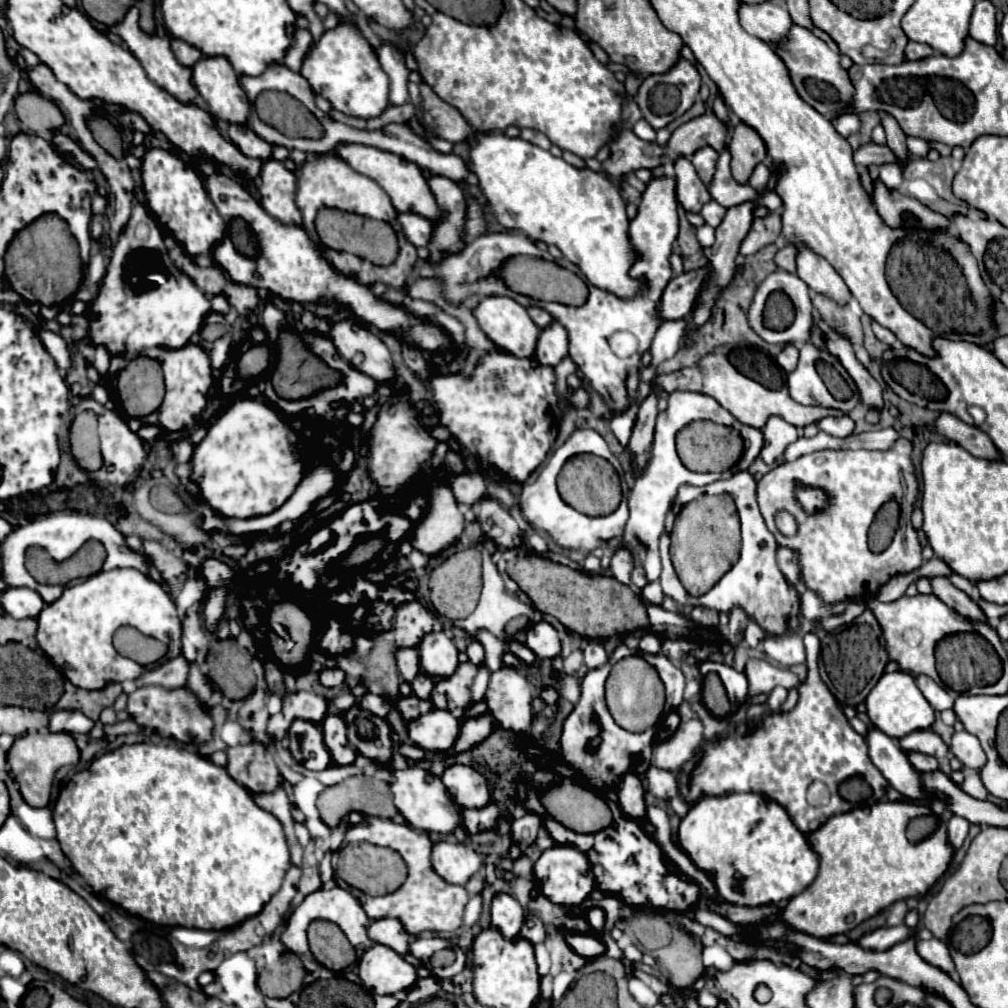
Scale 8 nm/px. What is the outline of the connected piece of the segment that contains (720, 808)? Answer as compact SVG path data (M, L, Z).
M728 793L724 797L700 797L690 807L688 815L678 827L678 845L698 869L710 873L718 895L734 905L762 907L786 901L794 897L794 893L802 893L802 889L806 889L806 885L810 885L810 881L814 881L814 877L818 875L818 855L810 849L806 837L792 825L792 819L782 805L770 801L766 795L760 793Z

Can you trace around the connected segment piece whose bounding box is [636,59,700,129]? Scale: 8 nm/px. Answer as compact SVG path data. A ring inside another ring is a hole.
M680 59L676 67L672 67L668 73L664 75L650 75L638 89L638 107L644 115L644 119L654 127L654 129L662 129L664 125L668 125L672 119L680 117L682 113L686 113L692 103L694 103L694 97L698 95L698 89L700 89L700 73L696 67L692 67L686 59ZM656 87L664 87L664 89L678 89L680 93L680 103L678 107L672 111L672 115L654 115L648 107L648 97L652 93L652 89Z

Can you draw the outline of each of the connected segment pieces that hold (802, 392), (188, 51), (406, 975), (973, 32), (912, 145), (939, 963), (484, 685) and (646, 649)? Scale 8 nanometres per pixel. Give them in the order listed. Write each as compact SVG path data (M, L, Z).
M804 343L800 347L798 367L788 375L788 389L794 401L802 405L820 405L820 407L842 409L848 413L858 403L858 395L848 401L836 401L826 389L824 381L816 371L816 361L820 359L820 349L814 343Z
M172 39L172 53L174 53L176 61L184 67L192 67L194 63L198 63L202 59L202 53L196 47L192 47L184 41L178 41L178 39Z
M372 945L360 959L358 975L362 983L378 995L394 995L410 989L416 981L416 969L386 945Z
M976 1L970 19L970 37L984 45L996 43L998 23L996 23L996 9L990 1Z
M908 137L908 151L912 155L918 155L918 157L926 157L928 151L930 151L930 143L926 139L914 139L914 137Z
M932 937L928 941L922 941L918 939L916 941L916 953L930 965L938 967L940 971L948 973L952 979L958 979L956 977L956 969L954 969L954 963L950 961L950 949L946 949L946 943Z
M481 665L479 667L478 673L472 685L473 703L477 703L484 698L488 688L490 675L491 672L488 670L486 665Z
M646 633L638 643L638 651L642 653L658 653L660 647L662 647L662 639L654 637L652 633Z

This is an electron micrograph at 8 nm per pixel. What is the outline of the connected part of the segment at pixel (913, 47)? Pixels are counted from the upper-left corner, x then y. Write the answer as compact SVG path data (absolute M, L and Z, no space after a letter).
M908 41L906 49L904 49L904 57L906 59L922 59L922 57L930 57L934 51L928 45L916 43L916 41Z

